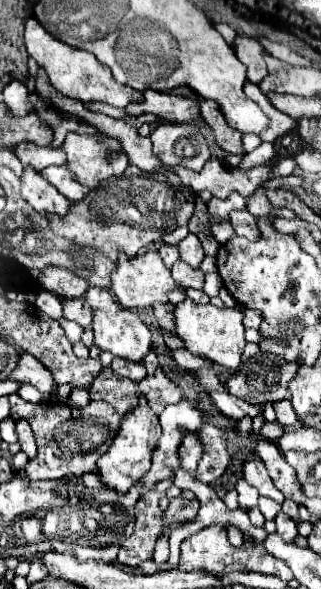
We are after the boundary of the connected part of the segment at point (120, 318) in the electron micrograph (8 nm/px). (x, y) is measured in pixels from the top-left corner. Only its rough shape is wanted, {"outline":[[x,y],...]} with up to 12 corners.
{"outline":[[90,288],[94,344],[142,362],[152,338],[138,314]]}

